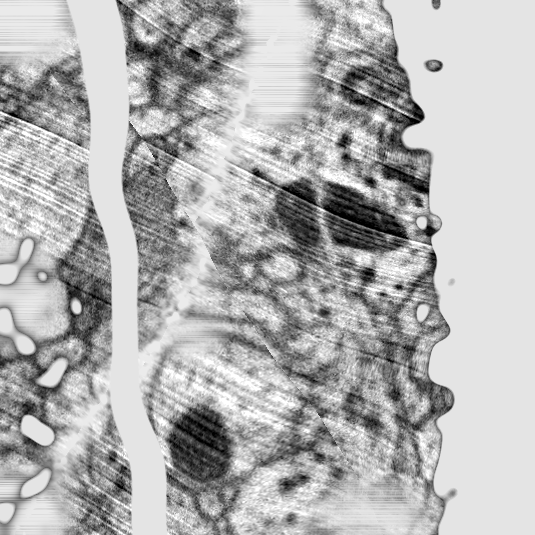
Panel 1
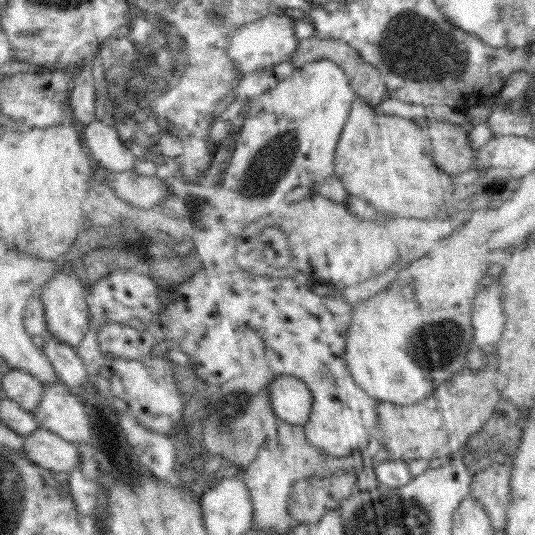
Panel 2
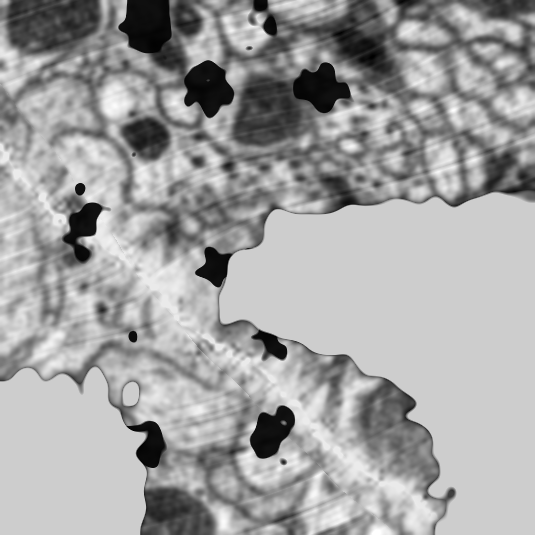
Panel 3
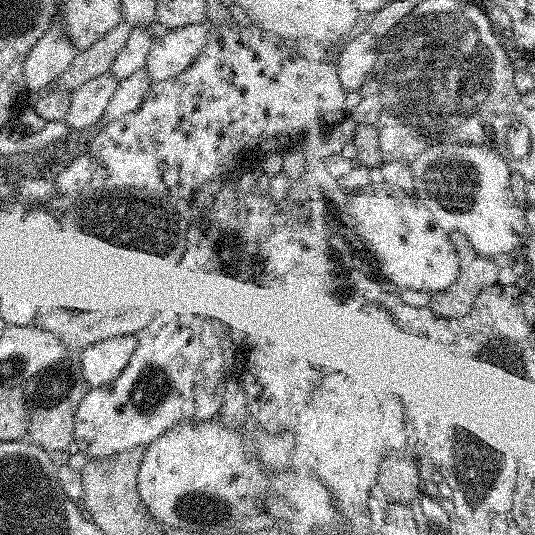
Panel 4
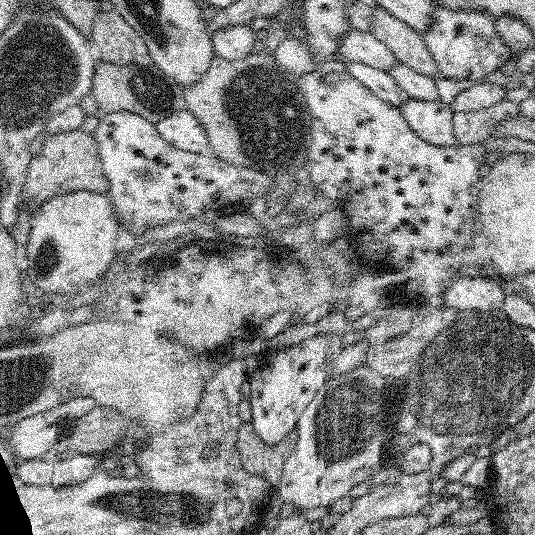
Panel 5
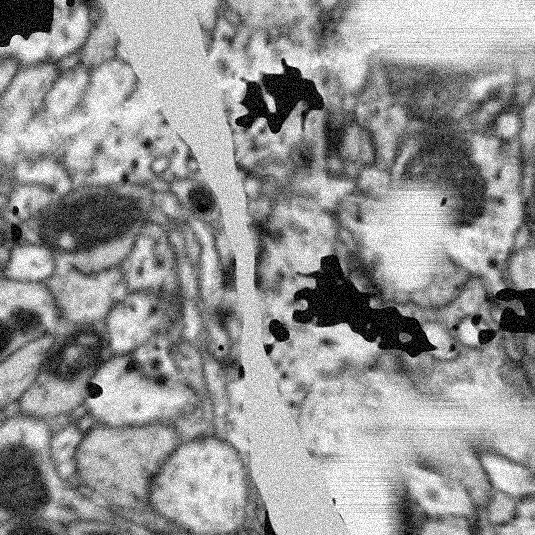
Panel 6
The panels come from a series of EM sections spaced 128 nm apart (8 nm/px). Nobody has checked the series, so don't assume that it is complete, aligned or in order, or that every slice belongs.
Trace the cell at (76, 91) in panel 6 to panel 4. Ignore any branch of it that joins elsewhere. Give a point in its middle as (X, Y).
(133, 58)

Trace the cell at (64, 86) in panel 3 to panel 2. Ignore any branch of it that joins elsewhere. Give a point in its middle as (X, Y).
(440, 425)

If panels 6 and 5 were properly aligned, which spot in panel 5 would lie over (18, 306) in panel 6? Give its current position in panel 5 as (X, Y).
(182, 26)

